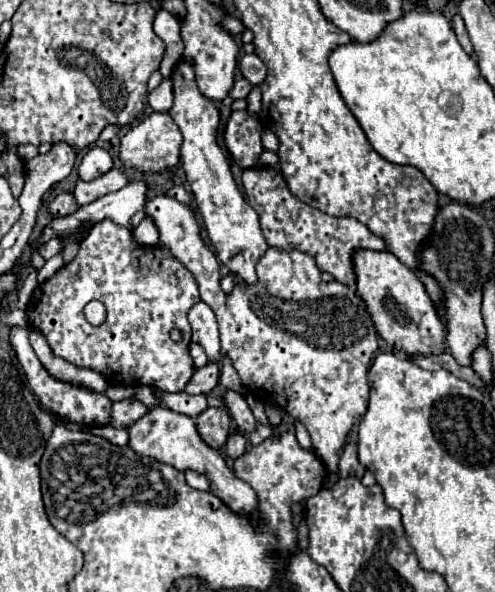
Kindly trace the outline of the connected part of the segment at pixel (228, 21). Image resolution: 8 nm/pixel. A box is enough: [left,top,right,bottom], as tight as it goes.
[219,16,245,35]

